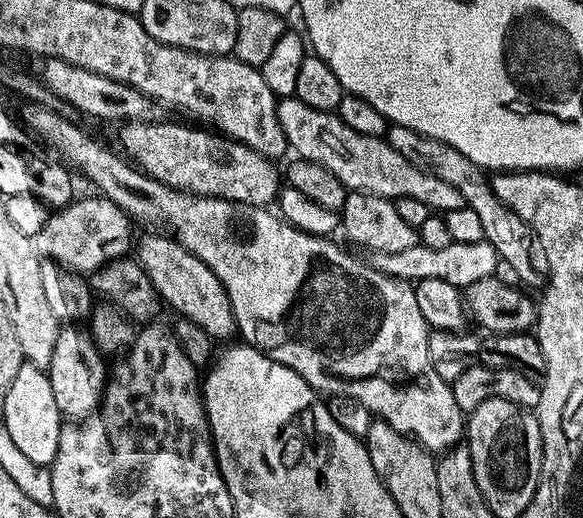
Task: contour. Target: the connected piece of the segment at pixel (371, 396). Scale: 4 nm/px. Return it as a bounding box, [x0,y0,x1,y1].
[19,103,467,454]

